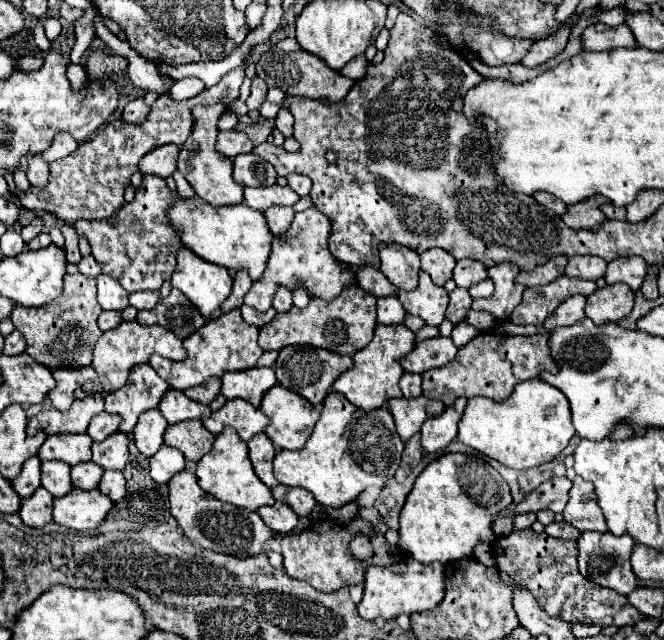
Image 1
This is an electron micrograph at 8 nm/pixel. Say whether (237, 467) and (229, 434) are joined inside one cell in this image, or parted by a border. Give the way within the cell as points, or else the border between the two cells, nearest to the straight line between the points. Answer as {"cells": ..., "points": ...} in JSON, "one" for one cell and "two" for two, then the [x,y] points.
{"cells":"one","points":[[230,451]]}

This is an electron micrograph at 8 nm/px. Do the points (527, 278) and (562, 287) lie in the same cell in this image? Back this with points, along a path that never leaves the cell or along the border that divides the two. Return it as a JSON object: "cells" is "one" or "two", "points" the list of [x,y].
{"cells":"two","points":[[525,288],[549,285],[550,283],[553,283],[558,277],[561,277],[564,273]]}

